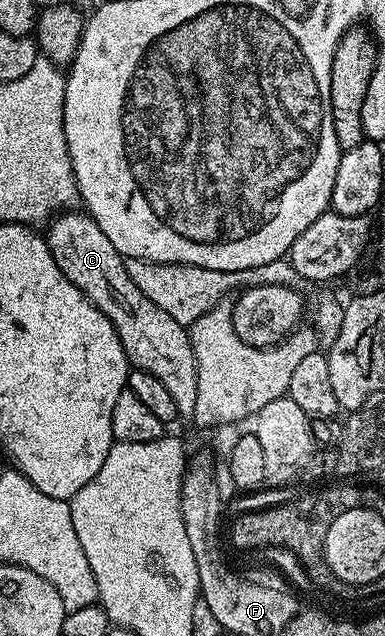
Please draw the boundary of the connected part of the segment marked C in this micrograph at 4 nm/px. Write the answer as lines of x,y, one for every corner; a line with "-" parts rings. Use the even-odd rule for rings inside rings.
70,209
60,212
48,220
48,227
49,231
44,232
45,244
51,249
51,257
55,257
55,265
59,265
63,277
67,277
67,281
71,281
71,285
75,285
82,291
95,305
95,309
99,309
99,313
103,313
103,317
111,321
130,364
138,371
151,373
151,377
159,377
159,381
163,381
167,393
171,393
175,401
178,416
182,420
185,418
185,421
192,420
195,413
195,396
199,389
199,377
188,330
139,291
127,275
125,256
115,249
115,245
111,245
111,241
107,241
107,233
103,233
103,229
99,229
97,222
84,210

